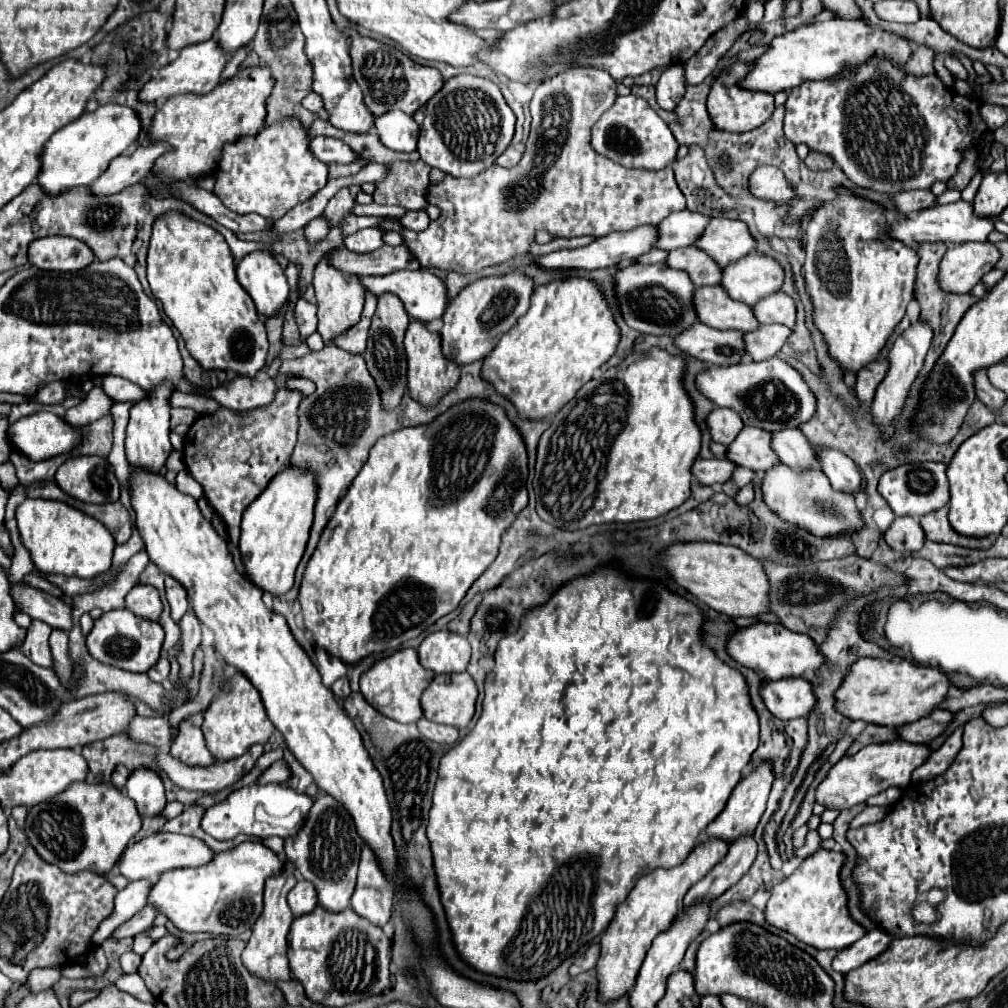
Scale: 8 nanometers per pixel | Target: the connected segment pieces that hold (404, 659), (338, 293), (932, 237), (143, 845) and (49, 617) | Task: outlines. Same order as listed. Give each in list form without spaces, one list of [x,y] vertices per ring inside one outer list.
[[[404,648],[404,650],[398,650],[378,662],[374,662],[372,668],[368,672],[364,672],[360,678],[360,692],[366,698],[366,702],[372,704],[380,714],[384,714],[392,720],[398,720],[402,724],[412,724],[422,718],[420,696],[432,680],[434,680],[434,674],[420,666],[416,650]]]
[[[328,252],[314,268],[312,286],[316,290],[316,300],[318,300],[318,332],[322,334],[324,342],[332,342],[334,336],[338,336],[340,332],[346,332],[350,326],[354,326],[360,320],[362,306],[364,306],[362,284],[358,282],[356,274],[336,270],[330,264],[330,252]]]
[[[958,200],[952,204],[926,208],[914,218],[894,222],[890,226],[890,234],[894,234],[894,238],[902,240],[908,246],[920,244],[920,242],[948,242],[948,244],[962,244],[968,240],[986,242],[988,234],[994,230],[994,222],[996,222],[996,218],[978,218],[978,214],[974,214],[974,206],[970,202]]]
[[[158,832],[152,836],[142,838],[140,842],[134,842],[126,848],[122,854],[118,866],[120,874],[126,876],[128,880],[156,880],[160,874],[172,868],[190,868],[190,866],[204,866],[214,858],[214,850],[206,846],[204,840],[196,836],[184,836],[184,834],[174,834],[174,832]]]
[[[24,580],[10,586],[10,596],[14,598],[14,604],[26,612],[34,620],[42,620],[52,628],[70,630],[72,618],[70,618],[70,606],[62,602],[60,598],[42,592],[34,586],[28,586]]]

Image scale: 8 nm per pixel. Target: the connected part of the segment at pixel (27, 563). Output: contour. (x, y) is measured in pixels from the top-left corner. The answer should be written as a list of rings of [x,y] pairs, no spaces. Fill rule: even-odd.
[[[6,522],[6,530],[10,534],[10,540],[12,540],[12,546],[14,546],[14,556],[12,556],[12,578],[10,580],[20,580],[24,578],[26,574],[32,572],[34,564],[32,564],[32,558],[30,558],[30,552],[22,546],[20,542],[20,536],[18,536],[18,530],[16,530],[16,522]]]

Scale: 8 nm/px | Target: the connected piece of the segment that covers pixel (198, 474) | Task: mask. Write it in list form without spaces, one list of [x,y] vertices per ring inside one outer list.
[[[280,374],[274,378],[278,390],[266,408],[234,412],[218,408],[214,414],[200,416],[184,436],[184,464],[196,482],[202,484],[204,496],[212,510],[224,520],[228,540],[236,546],[240,538],[240,520],[244,510],[264,492],[268,482],[290,462],[298,432],[298,406],[304,398],[300,390],[288,390],[286,382],[296,378]]]

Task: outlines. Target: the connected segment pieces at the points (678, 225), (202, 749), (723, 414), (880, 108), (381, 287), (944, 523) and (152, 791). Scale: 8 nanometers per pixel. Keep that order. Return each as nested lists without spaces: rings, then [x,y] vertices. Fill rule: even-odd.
[[[682,210],[682,212],[670,214],[666,220],[662,220],[658,224],[658,234],[660,234],[658,248],[674,250],[674,248],[694,244],[698,234],[702,234],[702,230],[706,230],[708,220],[710,220],[710,216],[692,212],[692,210]]]
[[[190,722],[180,724],[182,730],[174,740],[174,746],[170,748],[170,754],[186,764],[214,764],[214,756],[206,748],[206,740],[200,728],[192,726]]]
[[[726,408],[712,410],[710,416],[706,418],[706,424],[710,428],[712,440],[720,442],[724,446],[728,446],[744,428],[744,422],[738,418],[738,414],[734,414],[734,410],[726,410]]]
[[[872,60],[858,70],[796,86],[786,100],[784,136],[794,144],[804,142],[810,150],[830,154],[856,186],[896,194],[902,190],[930,188],[936,180],[946,182],[956,174],[962,148],[980,142],[988,130],[976,104],[980,108],[980,102],[948,90],[936,74],[912,78],[900,66],[886,60]]]
[[[402,270],[402,272],[394,272],[394,274],[386,274],[386,276],[360,276],[360,282],[364,284],[364,288],[374,292],[376,296],[380,296],[384,292],[398,294],[398,298],[402,300],[408,316],[416,318],[416,320],[422,320],[422,322],[440,320],[444,310],[446,310],[446,306],[448,306],[446,282],[440,280],[438,276],[434,276],[428,270],[416,270],[416,272]]]
[[[940,508],[938,512],[930,512],[926,516],[920,518],[920,526],[924,528],[924,534],[928,540],[934,542],[946,542],[946,544],[956,544],[956,546],[964,546],[964,548],[978,548],[978,550],[986,550],[992,546],[994,538],[966,538],[958,532],[952,530],[950,522],[948,522],[948,508]]]
[[[138,768],[130,774],[126,794],[136,802],[140,816],[158,816],[166,806],[162,778],[148,768]]]

